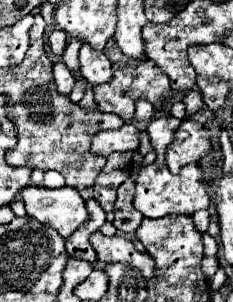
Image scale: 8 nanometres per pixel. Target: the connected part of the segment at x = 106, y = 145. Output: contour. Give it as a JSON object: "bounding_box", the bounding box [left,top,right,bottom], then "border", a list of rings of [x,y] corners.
{"bounding_box":[92,123,140,157],"border":[[[126,123],[120,129],[114,131],[100,131],[92,139],[92,153],[108,157],[114,151],[126,153],[126,151],[136,151],[140,147],[140,131],[136,125]]]}

